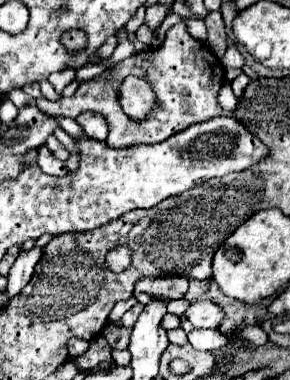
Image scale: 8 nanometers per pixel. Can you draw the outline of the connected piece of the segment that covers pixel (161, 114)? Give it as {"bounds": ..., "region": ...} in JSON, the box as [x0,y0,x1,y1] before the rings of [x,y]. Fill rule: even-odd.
{"bounds":[38,21,224,149],"region":[[[184,21],[176,23],[166,31],[166,39],[160,45],[160,49],[146,49],[142,53],[134,53],[132,57],[116,63],[102,75],[80,83],[78,91],[72,97],[62,97],[60,101],[50,101],[46,97],[38,97],[40,109],[52,115],[62,115],[62,117],[76,117],[84,111],[100,113],[106,117],[110,125],[108,133],[108,147],[118,147],[118,149],[128,149],[130,145],[154,145],[166,141],[172,133],[178,133],[180,129],[186,129],[192,123],[208,121],[212,117],[222,115],[222,107],[216,101],[216,95],[224,83],[224,67],[214,55],[214,51],[194,39],[188,31]],[[128,75],[138,75],[138,77],[148,77],[152,87],[156,89],[156,97],[160,105],[152,111],[152,117],[144,121],[142,125],[136,125],[134,121],[128,119],[128,115],[122,111],[120,99],[116,89],[120,87],[120,81],[124,81]]]}

